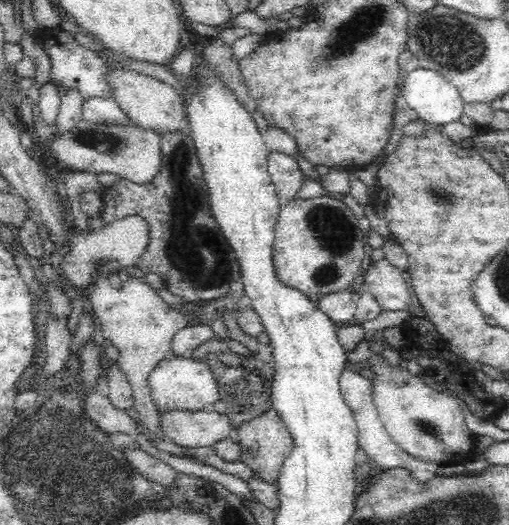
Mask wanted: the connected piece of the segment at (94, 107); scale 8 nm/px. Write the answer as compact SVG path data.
M90 96L83 100L81 111L83 119L97 124L125 124L126 126L131 123L112 97Z

